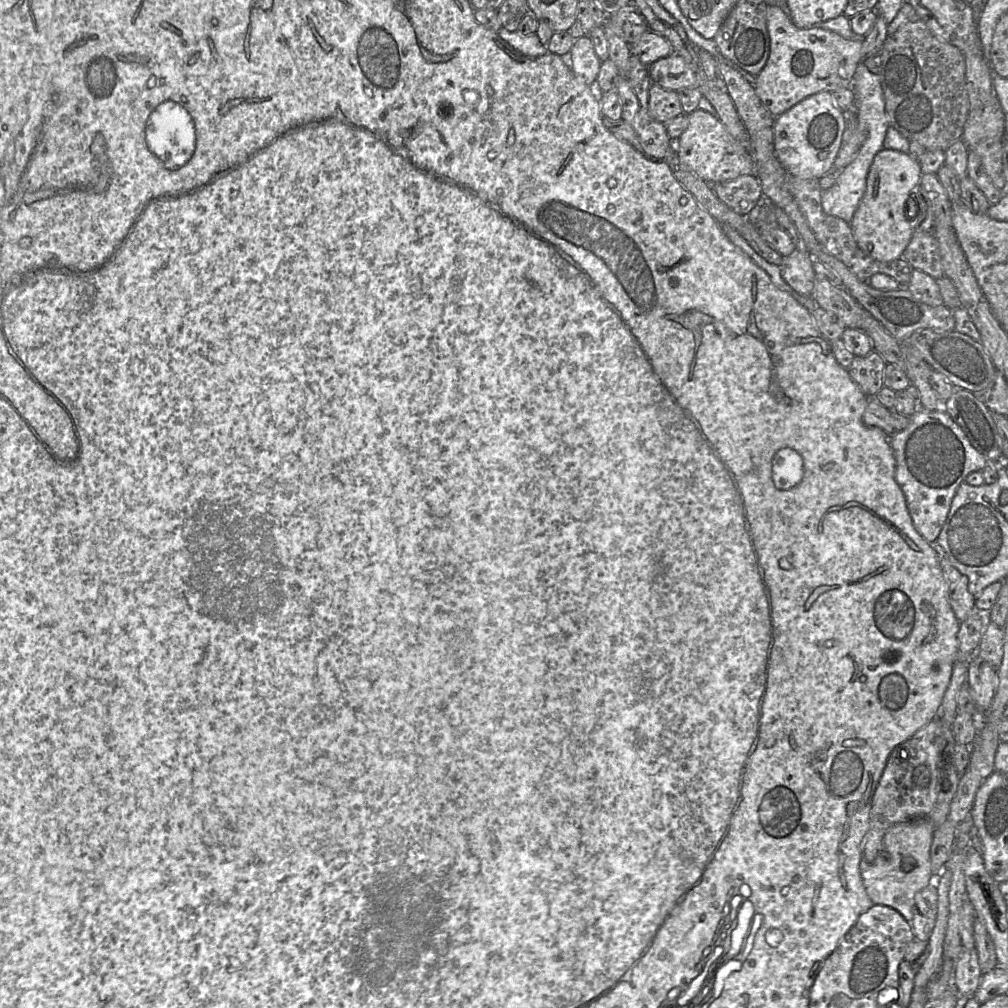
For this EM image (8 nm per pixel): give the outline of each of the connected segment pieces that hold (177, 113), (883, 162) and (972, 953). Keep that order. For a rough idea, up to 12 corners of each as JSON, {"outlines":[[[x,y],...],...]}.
{"outlines":[[[164,102],[150,114],[145,140],[165,168],[193,155],[194,121]],[[883,148],[850,223],[858,246],[903,258],[919,161]],[[976,949],[955,965],[954,991],[973,997],[982,975]]]}

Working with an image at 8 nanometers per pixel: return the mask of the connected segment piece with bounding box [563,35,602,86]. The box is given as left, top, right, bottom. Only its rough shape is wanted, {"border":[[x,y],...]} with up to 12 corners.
{"border":[[588,35],[577,39],[563,59],[587,85],[602,62]]}

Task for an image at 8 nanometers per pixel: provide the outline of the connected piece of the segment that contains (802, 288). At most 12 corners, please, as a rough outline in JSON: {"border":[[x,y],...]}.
{"border":[[803,245],[783,258],[785,282],[811,296],[814,259]]}

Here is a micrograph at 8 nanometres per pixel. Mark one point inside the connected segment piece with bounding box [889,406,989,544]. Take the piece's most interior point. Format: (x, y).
(933, 455)

